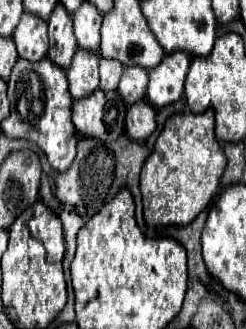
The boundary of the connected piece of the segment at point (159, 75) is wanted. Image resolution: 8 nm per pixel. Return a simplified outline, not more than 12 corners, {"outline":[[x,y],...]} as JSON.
{"outline":[[165,54],[149,70],[149,104],[181,98],[189,54]]}

